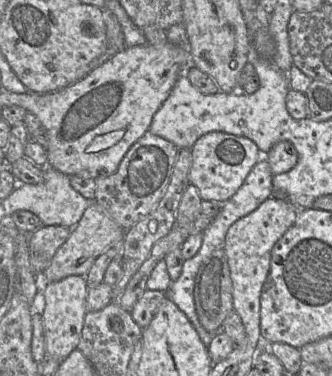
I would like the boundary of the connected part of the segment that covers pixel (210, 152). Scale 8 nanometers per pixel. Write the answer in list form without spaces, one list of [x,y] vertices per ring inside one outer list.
[[[218,131],[201,136],[190,150],[189,184],[196,187],[203,201],[227,201],[240,188],[262,157],[258,147],[250,139]]]

